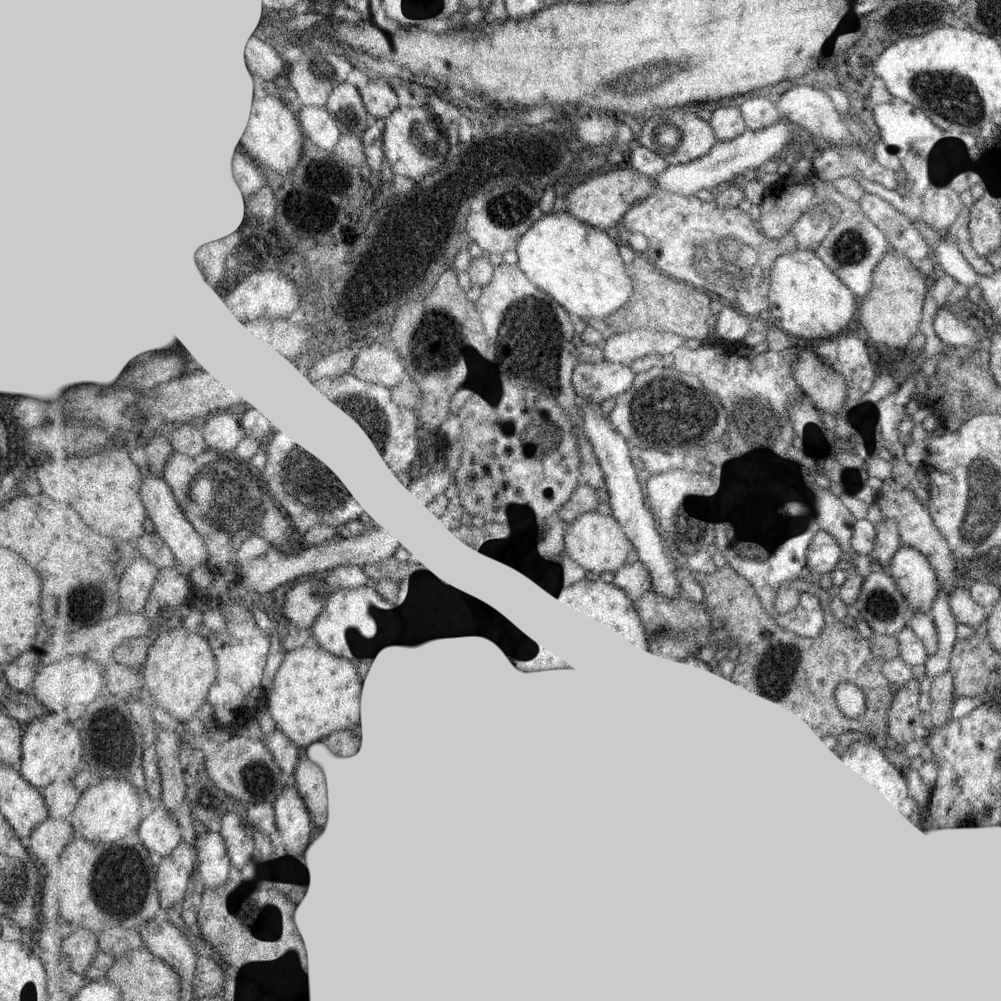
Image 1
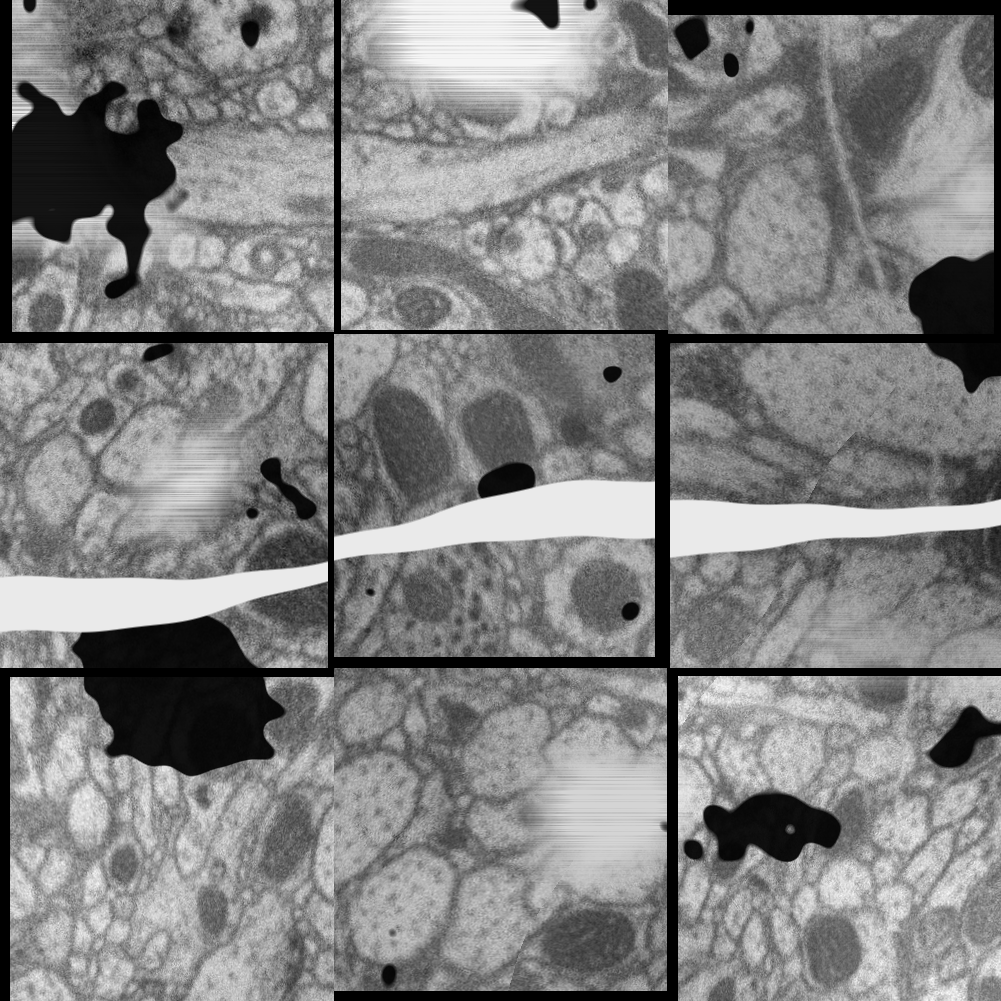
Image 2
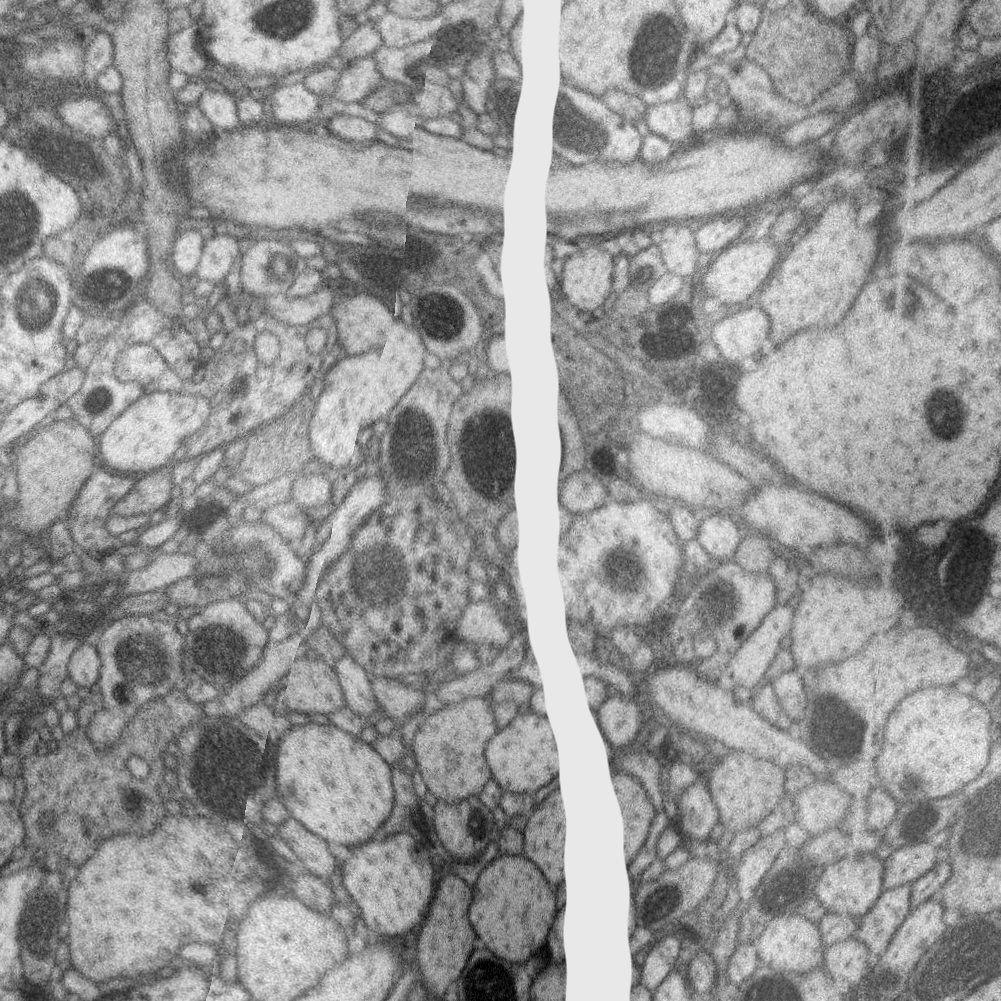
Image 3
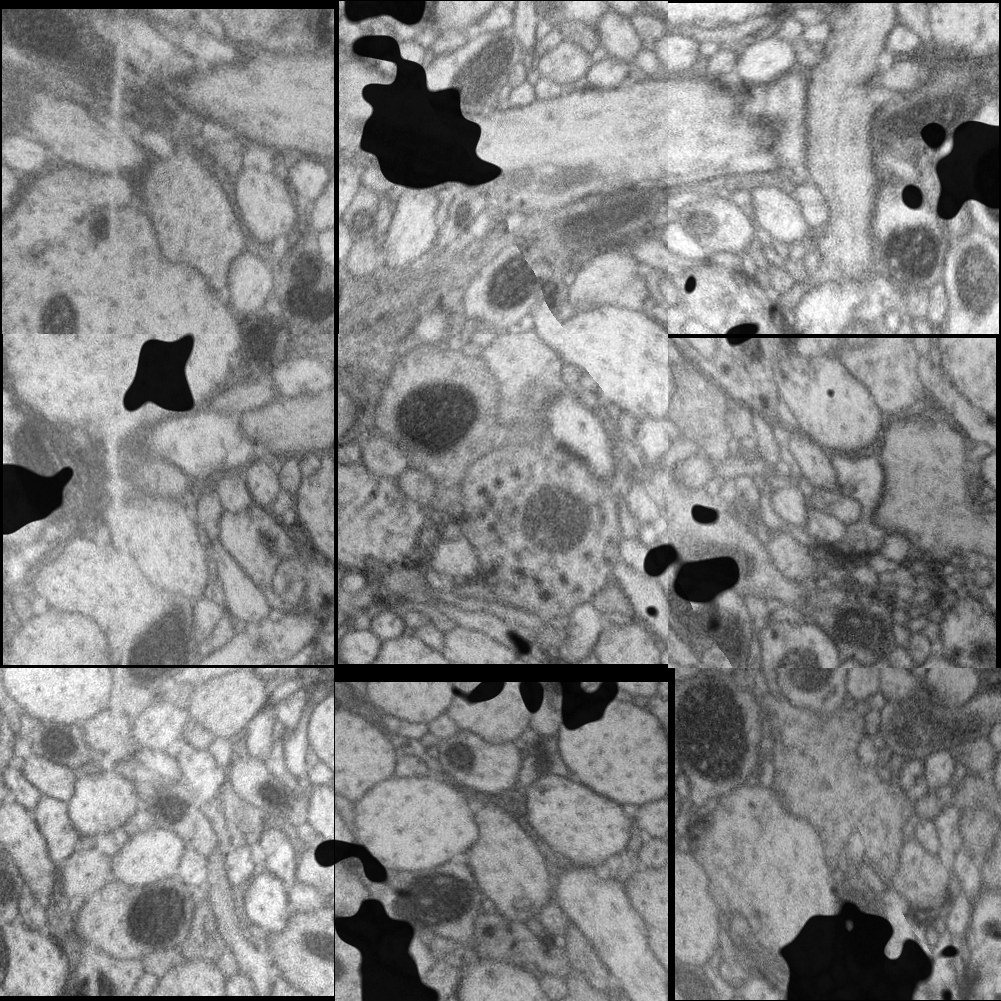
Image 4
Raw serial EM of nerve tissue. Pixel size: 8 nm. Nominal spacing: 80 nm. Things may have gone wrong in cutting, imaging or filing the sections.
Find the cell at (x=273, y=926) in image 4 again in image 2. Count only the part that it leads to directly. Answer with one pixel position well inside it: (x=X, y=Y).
(x=753, y=942)

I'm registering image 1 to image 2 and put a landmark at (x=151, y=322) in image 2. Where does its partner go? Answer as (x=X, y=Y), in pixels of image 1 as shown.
(x=808, y=174)

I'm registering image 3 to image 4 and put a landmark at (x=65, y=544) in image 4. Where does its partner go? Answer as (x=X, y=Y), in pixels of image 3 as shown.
(x=941, y=629)

